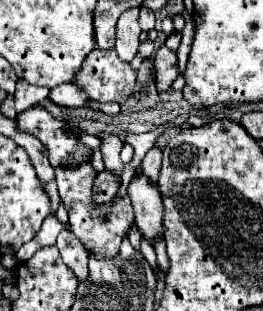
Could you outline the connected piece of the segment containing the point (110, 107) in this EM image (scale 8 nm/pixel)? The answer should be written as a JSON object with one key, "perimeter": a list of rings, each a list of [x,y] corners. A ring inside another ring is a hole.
{"perimeter":[[[92,100],[89,107],[91,107],[93,110],[99,110],[105,114],[109,114],[109,116],[115,116],[115,114],[119,114],[119,110],[121,110],[121,106],[115,102],[100,103]]]}

